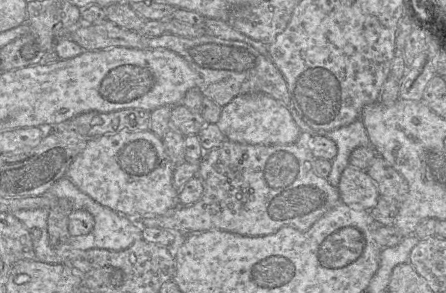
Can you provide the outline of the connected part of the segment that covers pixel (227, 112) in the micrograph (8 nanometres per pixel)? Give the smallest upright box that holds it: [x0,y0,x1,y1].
[216,93,301,145]

